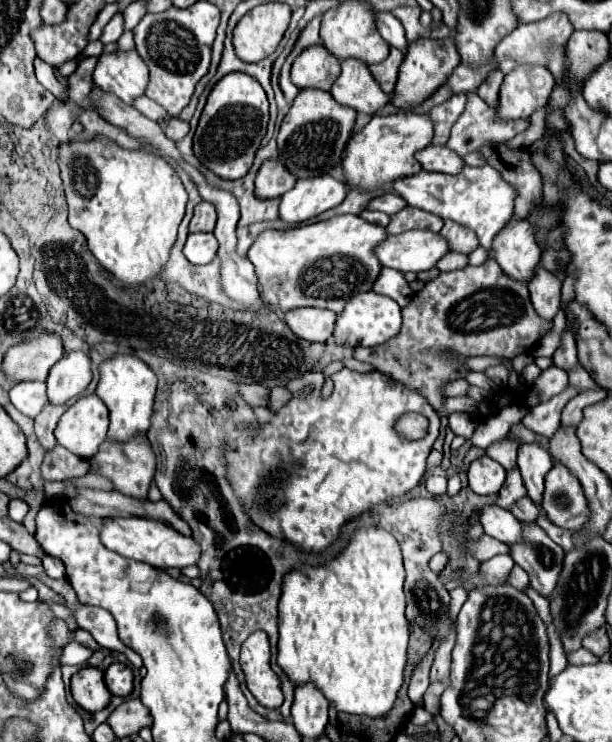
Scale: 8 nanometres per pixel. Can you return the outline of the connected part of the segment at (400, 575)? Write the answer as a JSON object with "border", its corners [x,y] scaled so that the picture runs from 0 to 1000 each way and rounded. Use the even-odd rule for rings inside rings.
{"border":[[[593,713],[574,724],[574,732],[551,753],[528,764],[495,761],[472,772],[462,786],[456,813],[456,880],[453,894],[482,926],[505,918],[534,939],[551,961],[577,961],[600,966],[629,966],[662,918],[668,837],[662,832],[658,802],[662,767],[655,740],[642,721],[626,713]]]}

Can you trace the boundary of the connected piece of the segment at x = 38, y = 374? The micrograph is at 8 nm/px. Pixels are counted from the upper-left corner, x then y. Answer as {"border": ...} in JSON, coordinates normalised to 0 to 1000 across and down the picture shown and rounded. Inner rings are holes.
{"border":[[[70,449],[15,468],[5,484],[5,500],[21,513],[74,513],[80,497],[100,484],[103,460],[96,451]]]}

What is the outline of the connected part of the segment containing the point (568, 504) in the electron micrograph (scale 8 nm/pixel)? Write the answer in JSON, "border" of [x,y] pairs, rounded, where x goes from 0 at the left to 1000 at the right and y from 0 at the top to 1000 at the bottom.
{"border":[[[907,624],[891,643],[884,686],[907,708],[933,716],[946,716],[962,697],[959,673],[943,643],[917,624]]]}

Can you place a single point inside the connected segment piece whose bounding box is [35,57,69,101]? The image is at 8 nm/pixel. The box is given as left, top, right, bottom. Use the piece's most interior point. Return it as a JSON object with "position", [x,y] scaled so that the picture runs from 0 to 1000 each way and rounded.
{"position":[74,102]}

